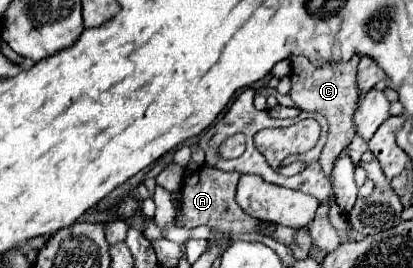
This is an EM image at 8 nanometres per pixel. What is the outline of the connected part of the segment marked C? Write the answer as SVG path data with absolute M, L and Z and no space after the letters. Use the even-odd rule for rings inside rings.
M353 56L347 62L325 64L321 68L311 66L309 60L291 60L291 98L293 98L293 102L297 104L299 110L319 112L329 122L329 138L327 138L327 144L323 146L323 152L319 158L319 164L327 178L331 178L331 170L333 170L333 164L335 164L339 152L345 150L355 136L353 114L355 114L355 102L359 98L357 64L359 64L359 56Z

